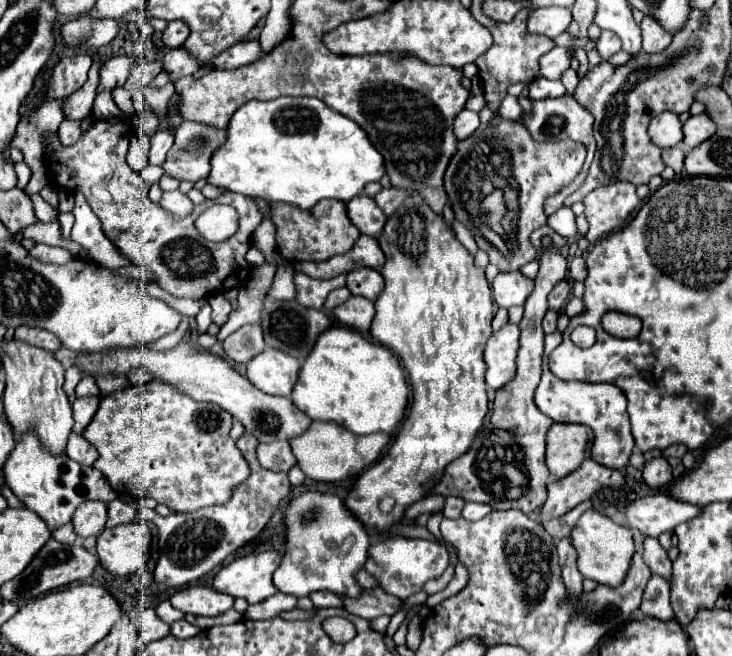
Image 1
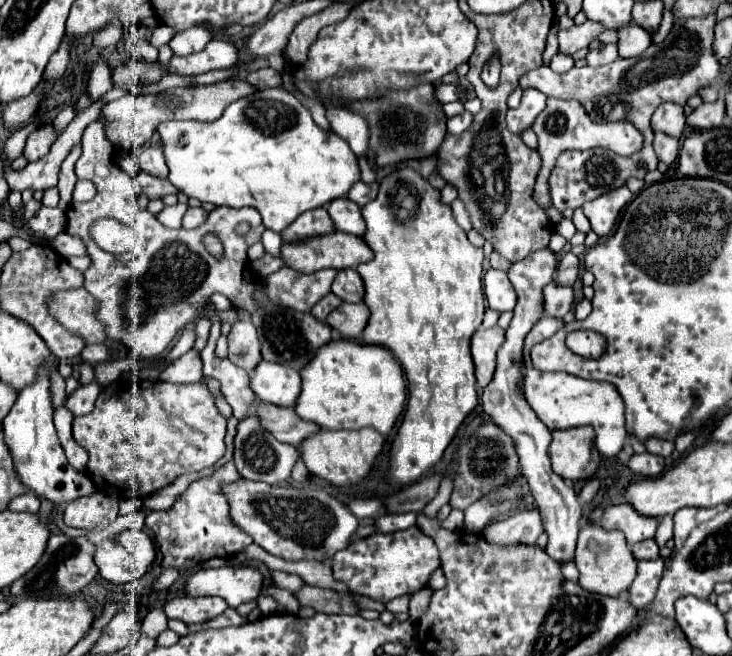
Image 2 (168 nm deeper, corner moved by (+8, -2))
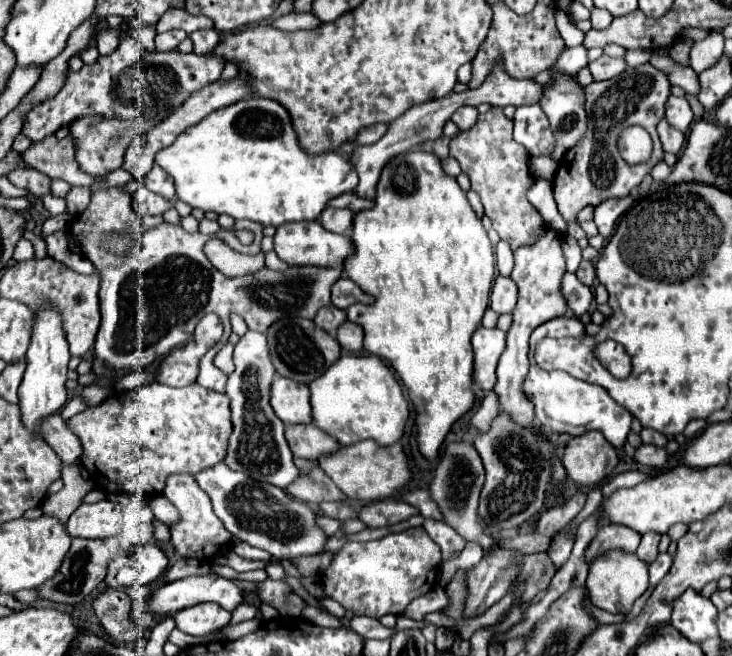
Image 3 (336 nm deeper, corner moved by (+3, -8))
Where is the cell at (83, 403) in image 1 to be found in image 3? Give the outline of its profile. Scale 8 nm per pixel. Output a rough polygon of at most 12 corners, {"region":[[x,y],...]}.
{"region":[[74,396],[64,408],[62,416],[72,418],[90,406],[82,396]]}

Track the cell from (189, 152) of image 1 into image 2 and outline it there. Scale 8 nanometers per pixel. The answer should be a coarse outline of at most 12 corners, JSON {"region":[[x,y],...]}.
{"region":[[139,172],[135,192],[149,200],[161,200],[167,194],[177,194],[171,182],[149,178]]}

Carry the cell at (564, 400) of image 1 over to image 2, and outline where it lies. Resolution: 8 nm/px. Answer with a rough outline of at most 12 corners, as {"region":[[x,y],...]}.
{"region":[[543,316],[527,334],[525,398],[549,428],[589,424],[615,458],[627,430],[609,382],[533,368],[529,350],[565,322]]}

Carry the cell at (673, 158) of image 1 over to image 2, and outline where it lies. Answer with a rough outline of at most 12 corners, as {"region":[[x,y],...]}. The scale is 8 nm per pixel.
{"region":[[655,132],[653,148],[661,162],[673,164],[679,140]]}

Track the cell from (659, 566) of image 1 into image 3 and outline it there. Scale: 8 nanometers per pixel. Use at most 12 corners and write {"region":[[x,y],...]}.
{"region":[[646,532],[636,550],[644,562],[654,562],[658,556],[660,534]]}

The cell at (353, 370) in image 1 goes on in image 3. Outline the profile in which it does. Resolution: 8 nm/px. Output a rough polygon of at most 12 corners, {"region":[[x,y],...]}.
{"region":[[378,356],[310,382],[314,426],[342,446],[398,442],[408,402]]}

